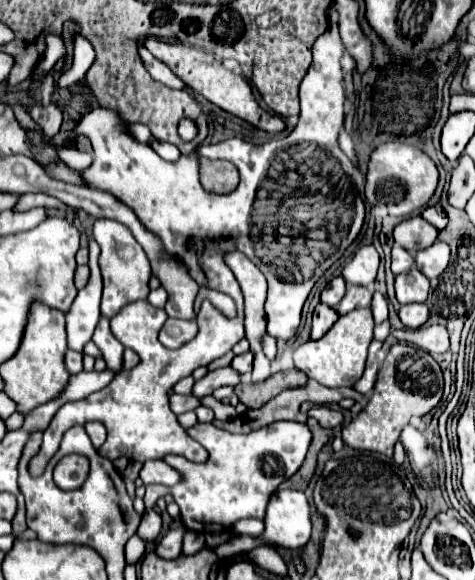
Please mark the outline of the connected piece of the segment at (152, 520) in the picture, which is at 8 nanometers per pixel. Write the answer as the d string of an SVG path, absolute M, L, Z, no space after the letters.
M146 509L144 517L136 529L136 535L144 541L144 543L154 543L158 539L162 531L162 519L154 509Z

